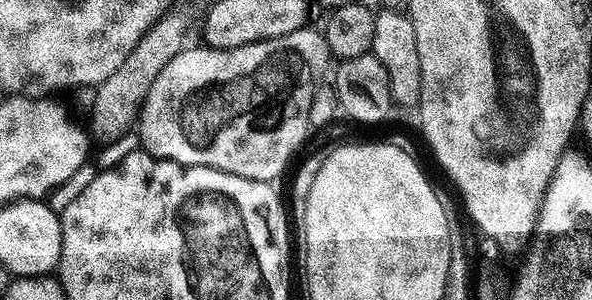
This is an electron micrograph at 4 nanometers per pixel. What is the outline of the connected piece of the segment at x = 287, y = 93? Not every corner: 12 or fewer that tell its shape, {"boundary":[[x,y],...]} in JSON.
{"boundary":[[313,27],[183,48],[136,122],[163,161],[277,182],[332,61]]}

